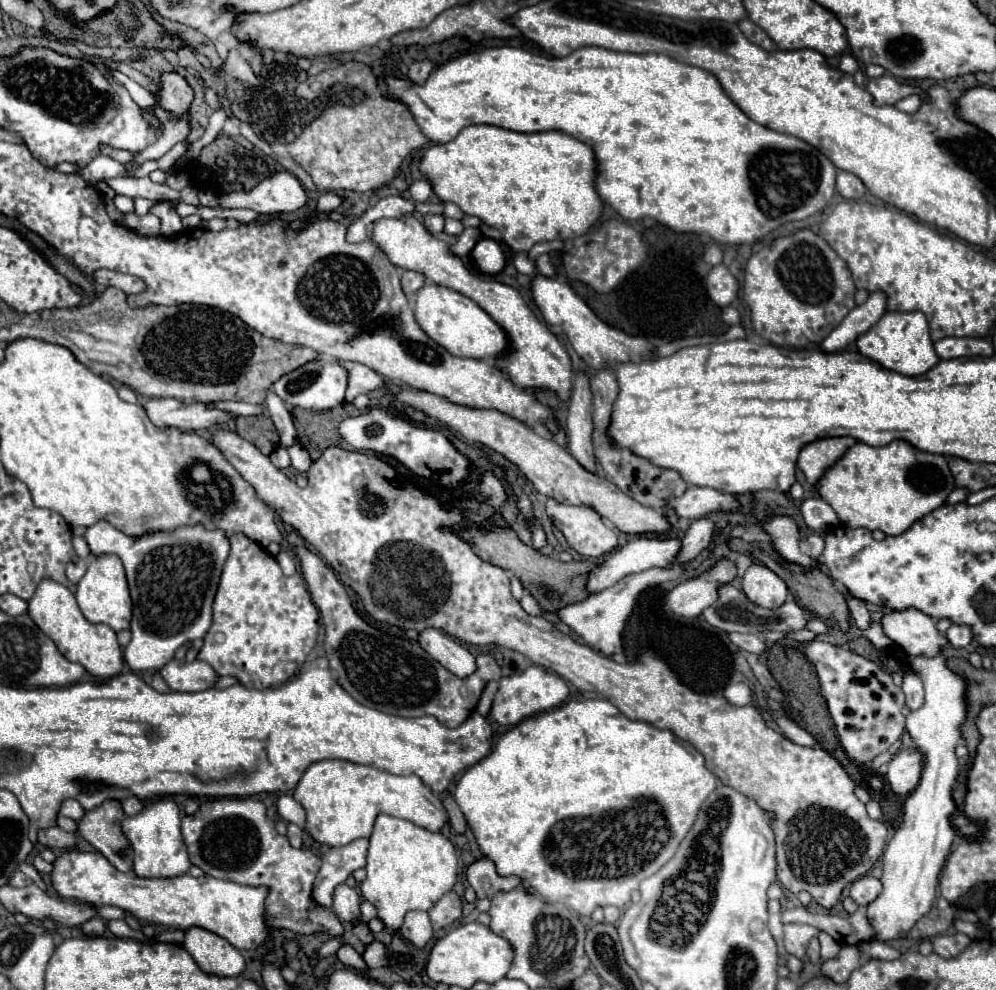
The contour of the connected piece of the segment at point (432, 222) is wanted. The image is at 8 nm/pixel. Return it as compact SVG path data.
M425 214L423 224L431 234L437 234L443 231L445 219L443 214Z

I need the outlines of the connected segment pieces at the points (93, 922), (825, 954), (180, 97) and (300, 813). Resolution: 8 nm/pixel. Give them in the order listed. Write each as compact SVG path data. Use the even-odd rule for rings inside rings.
M95 916L95 918L91 918L89 922L85 922L85 924L81 926L81 930L83 930L83 934L87 934L87 936L105 936L107 926L105 926L105 922L103 922L99 916Z
M825 932L819 934L819 942L821 942L821 962L825 962L827 958L835 958L839 954L839 944Z
M175 72L163 74L163 88L159 90L159 104L175 116L183 116L193 102L193 90Z
M289 794L279 796L279 800L277 800L277 812L279 812L279 816L285 822L293 822L293 824L297 824L301 828L305 826L305 810L303 810L303 806L299 802L293 800L293 796L289 796Z

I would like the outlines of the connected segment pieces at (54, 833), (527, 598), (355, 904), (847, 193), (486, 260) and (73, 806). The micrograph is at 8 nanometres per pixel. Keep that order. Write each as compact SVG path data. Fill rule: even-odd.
M59 826L39 830L37 840L47 848L73 848L73 844L75 844L75 836L71 832L61 830Z
M523 594L521 598L521 606L527 614L533 614L533 616L541 616L543 614L543 608L537 604L537 600L531 596L531 594Z
M341 884L337 886L335 894L333 894L335 902L333 902L333 912L339 916L341 922L347 922L347 924L355 924L359 922L361 918L361 912L359 912L359 904L361 904L361 896L349 888L347 884Z
M843 170L837 172L837 186L835 188L843 198L851 198L851 200L857 200L867 192L863 182L855 174L843 172Z
M481 238L473 252L471 252L477 268L485 274L497 274L503 270L505 266L505 256L503 256L503 250L499 246L499 242L491 240L491 238Z
M65 800L65 802L61 804L59 812L61 812L63 816L67 816L67 818L73 818L75 822L77 822L77 820L81 820L81 818L83 818L83 814L85 814L85 810L81 808L81 804L79 804L77 800Z

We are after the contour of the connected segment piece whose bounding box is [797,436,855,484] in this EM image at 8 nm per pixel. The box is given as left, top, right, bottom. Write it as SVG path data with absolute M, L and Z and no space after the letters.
M851 436L819 438L801 448L797 466L803 470L809 484L817 484L817 480L823 476L823 472L829 466L833 466L853 444L855 444L855 438L851 438Z

